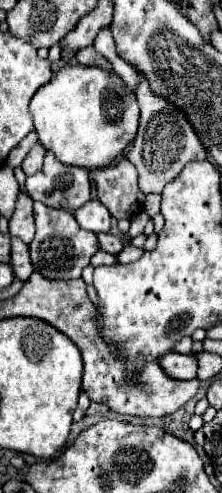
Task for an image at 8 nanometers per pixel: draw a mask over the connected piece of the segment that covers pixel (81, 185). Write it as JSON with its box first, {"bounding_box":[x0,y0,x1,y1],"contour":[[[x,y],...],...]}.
{"bounding_box":[24,152,90,212],"contour":[[[52,152],[46,154],[42,170],[26,178],[24,188],[34,200],[68,212],[74,212],[90,200],[88,170],[60,164]]]}

